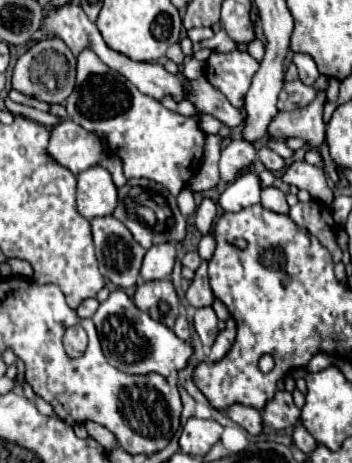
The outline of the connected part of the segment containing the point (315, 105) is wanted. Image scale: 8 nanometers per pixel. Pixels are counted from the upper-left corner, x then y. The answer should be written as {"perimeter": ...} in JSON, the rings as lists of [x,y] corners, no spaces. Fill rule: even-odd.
{"perimeter":[[[320,76],[314,86],[320,90],[320,94],[312,104],[294,112],[278,112],[276,118],[272,118],[272,126],[268,126],[270,138],[286,140],[286,138],[300,136],[312,146],[318,146],[324,142],[326,124],[322,122],[322,106],[326,96],[324,90],[328,88],[328,78]]]}

